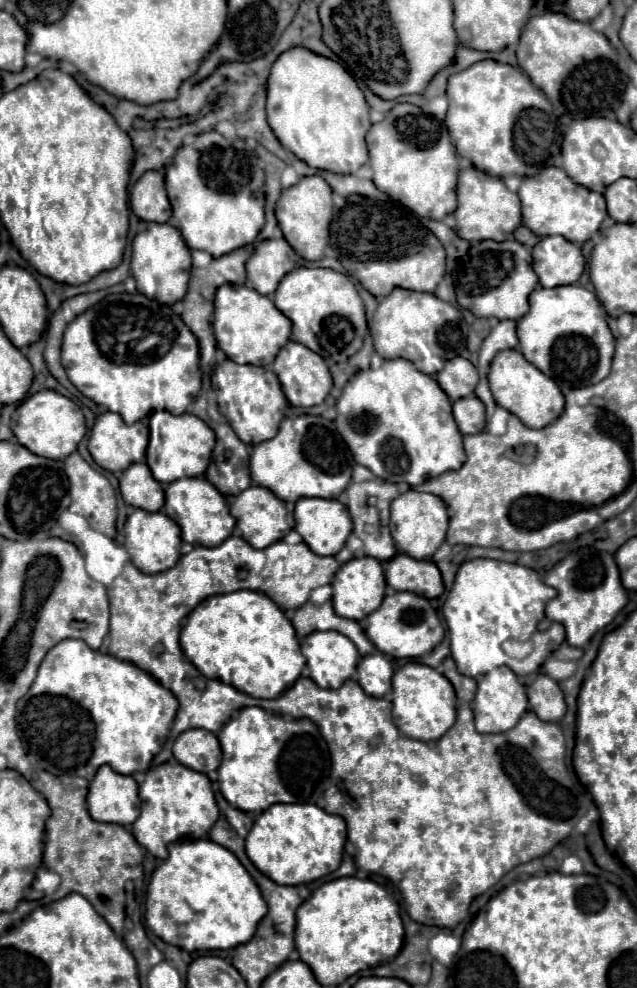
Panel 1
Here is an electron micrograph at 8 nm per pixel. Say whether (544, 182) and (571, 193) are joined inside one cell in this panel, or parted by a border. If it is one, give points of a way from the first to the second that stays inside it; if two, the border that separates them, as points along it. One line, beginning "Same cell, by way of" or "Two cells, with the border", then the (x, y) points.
Same cell, by way of (568, 196)

